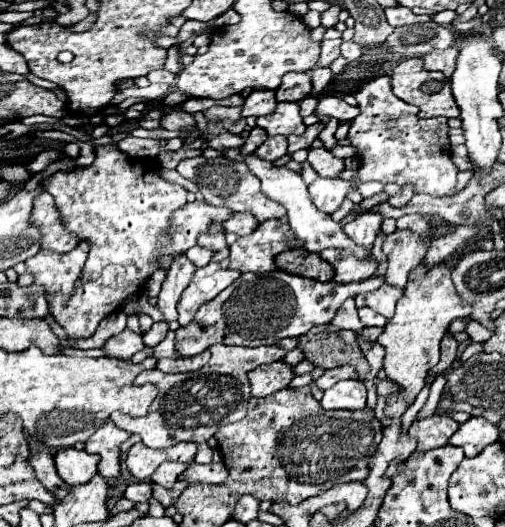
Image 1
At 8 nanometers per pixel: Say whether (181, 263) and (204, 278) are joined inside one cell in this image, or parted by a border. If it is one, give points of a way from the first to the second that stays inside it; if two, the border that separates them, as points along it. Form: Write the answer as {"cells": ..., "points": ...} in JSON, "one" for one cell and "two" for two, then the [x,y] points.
{"cells":"two","points":[[178,320],[177,303],[185,287],[190,285],[193,275],[198,268]]}

